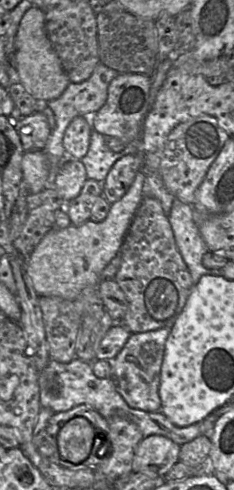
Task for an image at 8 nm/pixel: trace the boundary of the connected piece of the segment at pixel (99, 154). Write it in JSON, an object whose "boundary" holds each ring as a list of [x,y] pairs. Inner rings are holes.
{"boundary":[[[92,128],[88,152],[80,161],[86,169],[88,179],[103,183],[113,164],[129,154],[142,154],[141,135],[139,139],[128,142],[123,151],[113,152],[107,146],[104,135]]]}

